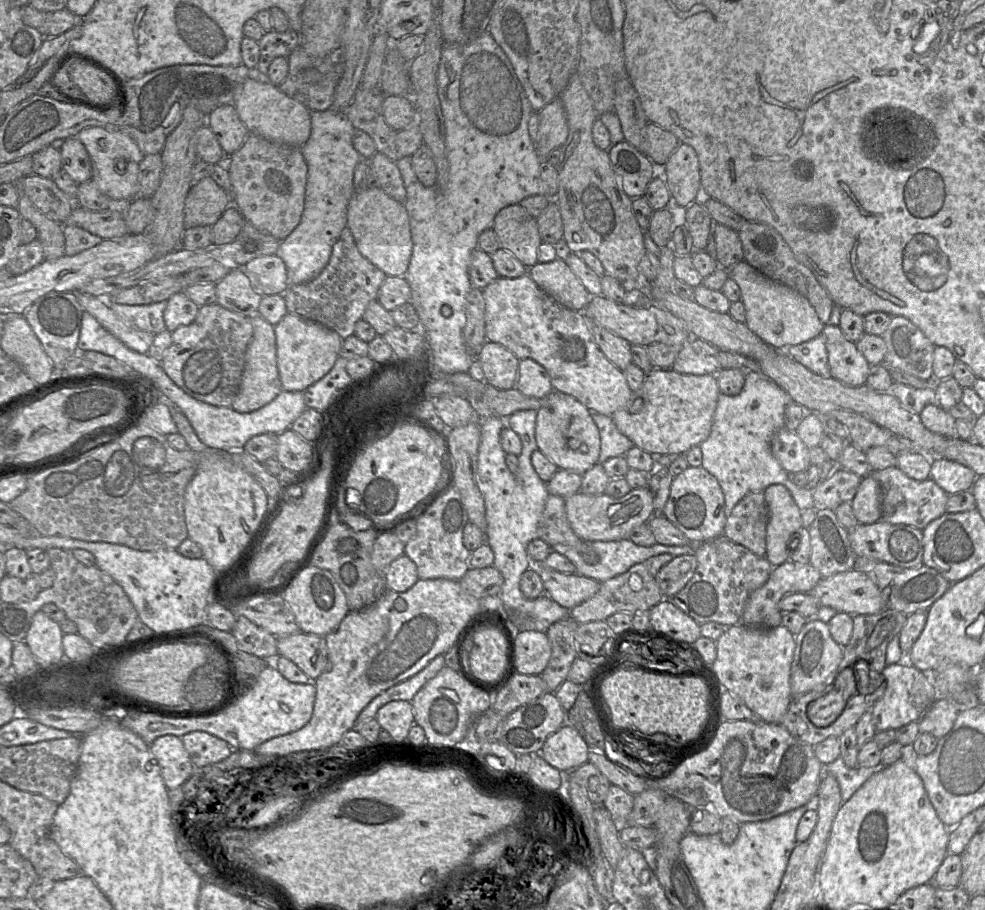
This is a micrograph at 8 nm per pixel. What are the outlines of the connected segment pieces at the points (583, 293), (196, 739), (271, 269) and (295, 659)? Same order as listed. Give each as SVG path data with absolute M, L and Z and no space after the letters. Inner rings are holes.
M563 259L537 262L528 269L535 283L561 305L583 312L592 296Z
M190 732L181 739L195 768L220 762L233 751L226 741L206 732Z
M276 254L254 258L239 268L245 271L253 290L261 296L283 294L288 288L285 263Z
M302 631L277 637L278 655L292 661L310 680L316 680L328 665L328 650L324 636Z

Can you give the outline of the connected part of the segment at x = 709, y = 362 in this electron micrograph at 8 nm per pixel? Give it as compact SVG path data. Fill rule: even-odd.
M692 338L679 351L672 369L682 374L716 375L720 370L718 350L699 338Z

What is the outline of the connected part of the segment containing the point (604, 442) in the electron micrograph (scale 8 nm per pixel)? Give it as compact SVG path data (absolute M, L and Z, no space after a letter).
M592 412L592 418L600 433L599 463L616 456L625 456L634 446L633 442L616 427L612 416Z

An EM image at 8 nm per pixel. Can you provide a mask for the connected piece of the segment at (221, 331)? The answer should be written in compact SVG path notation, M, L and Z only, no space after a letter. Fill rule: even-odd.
M218 303L201 306L194 321L172 332L172 343L161 361L171 380L189 396L217 407L231 407L239 391L247 348L253 337L250 317L230 311Z

